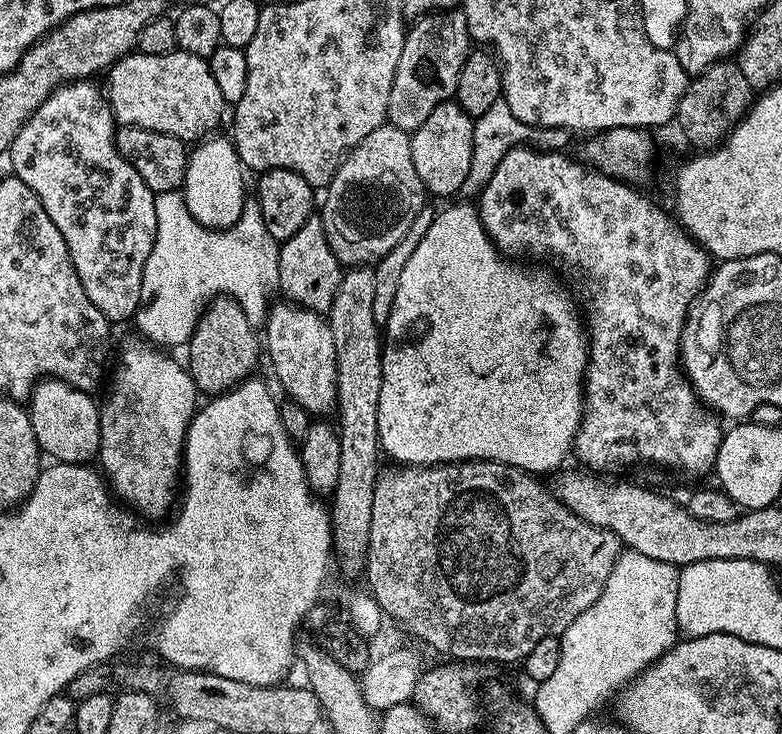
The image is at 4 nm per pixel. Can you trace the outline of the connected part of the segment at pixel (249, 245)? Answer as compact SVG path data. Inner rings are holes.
M179 191L175 192L158 192L156 193L156 201L154 202L154 214L156 215L156 241L150 250L150 258L146 258L146 266L142 270L142 294L140 295L140 305L134 317L134 324L140 327L139 335L147 338L153 345L168 346L164 344L180 344L187 345L188 340L194 334L196 323L200 320L200 313L204 311L206 305L217 296L229 296L234 302L238 302L238 306L242 310L242 314L246 314L246 318L254 326L263 325L270 307L270 301L273 299L274 293L277 291L280 279L278 278L278 258L280 257L280 244L270 234L270 230L266 230L266 222L262 222L262 210L254 202L248 202L244 205L244 212L238 218L238 222L232 228L204 228L190 214L190 210L186 206L183 195Z

